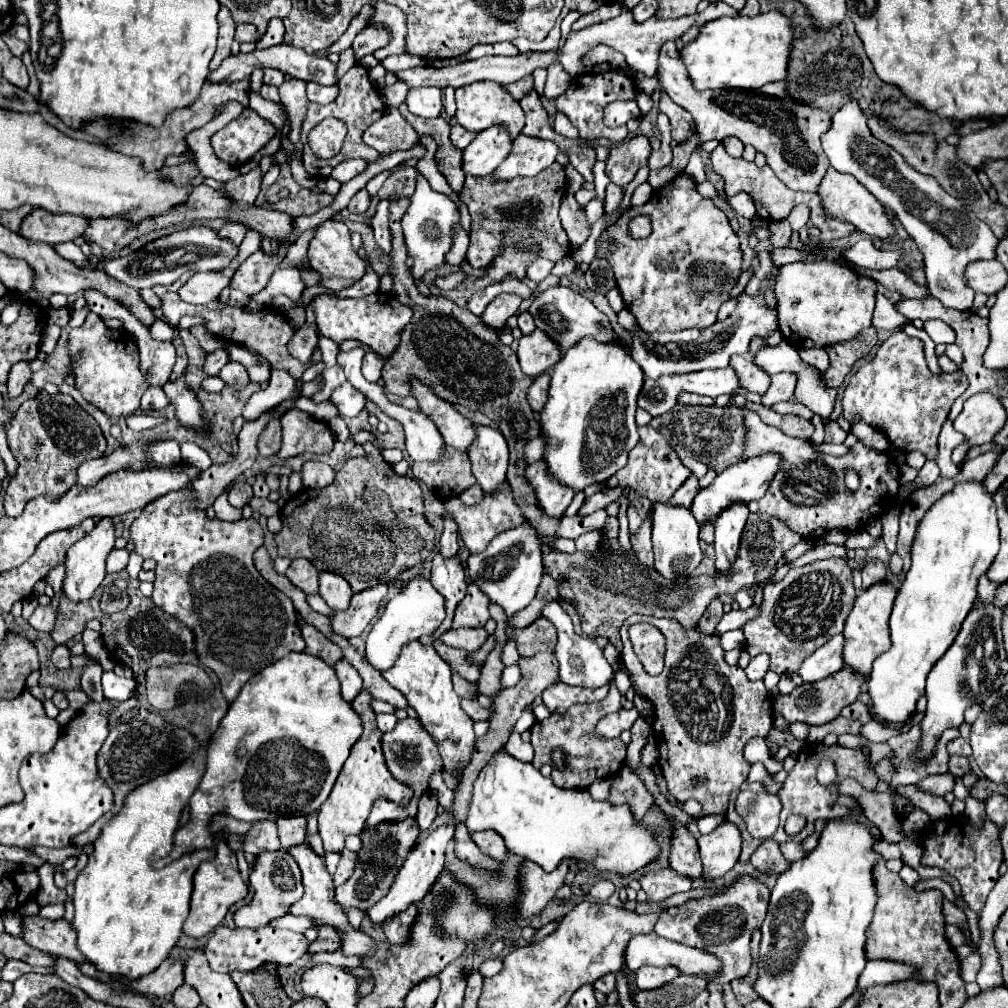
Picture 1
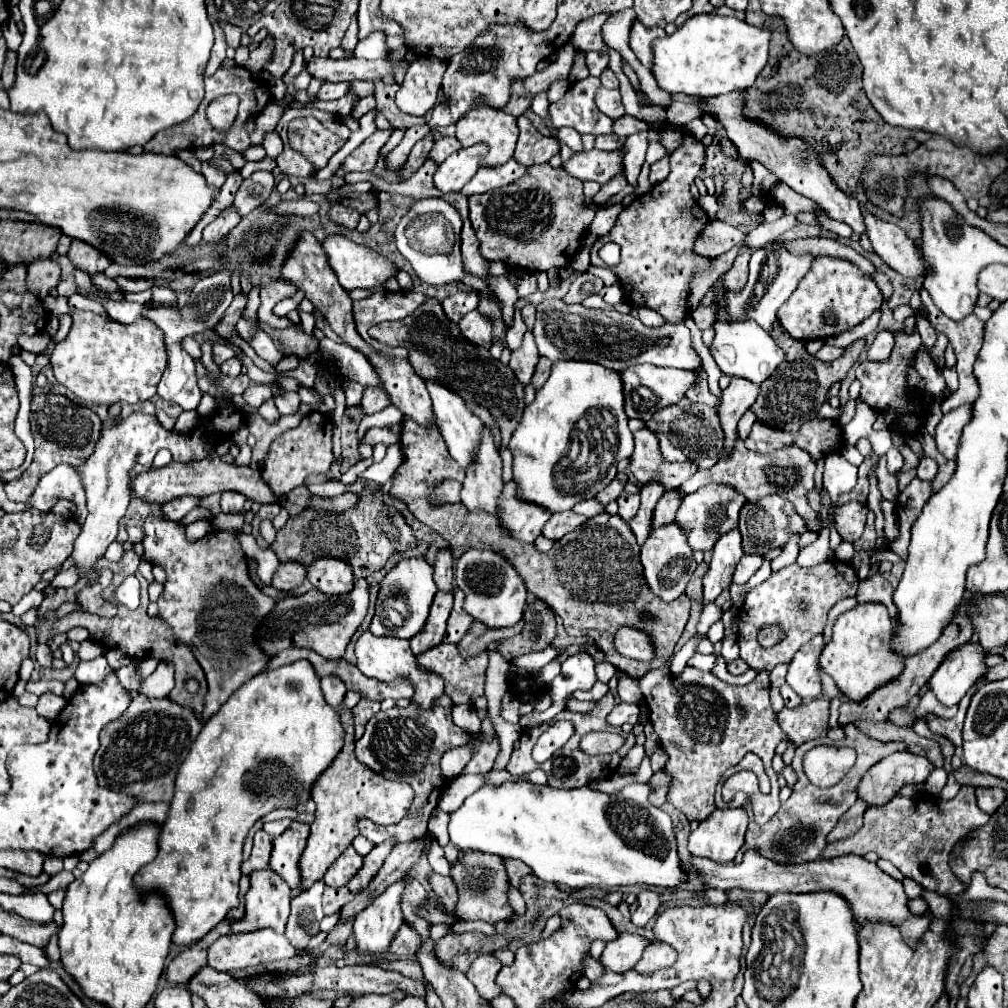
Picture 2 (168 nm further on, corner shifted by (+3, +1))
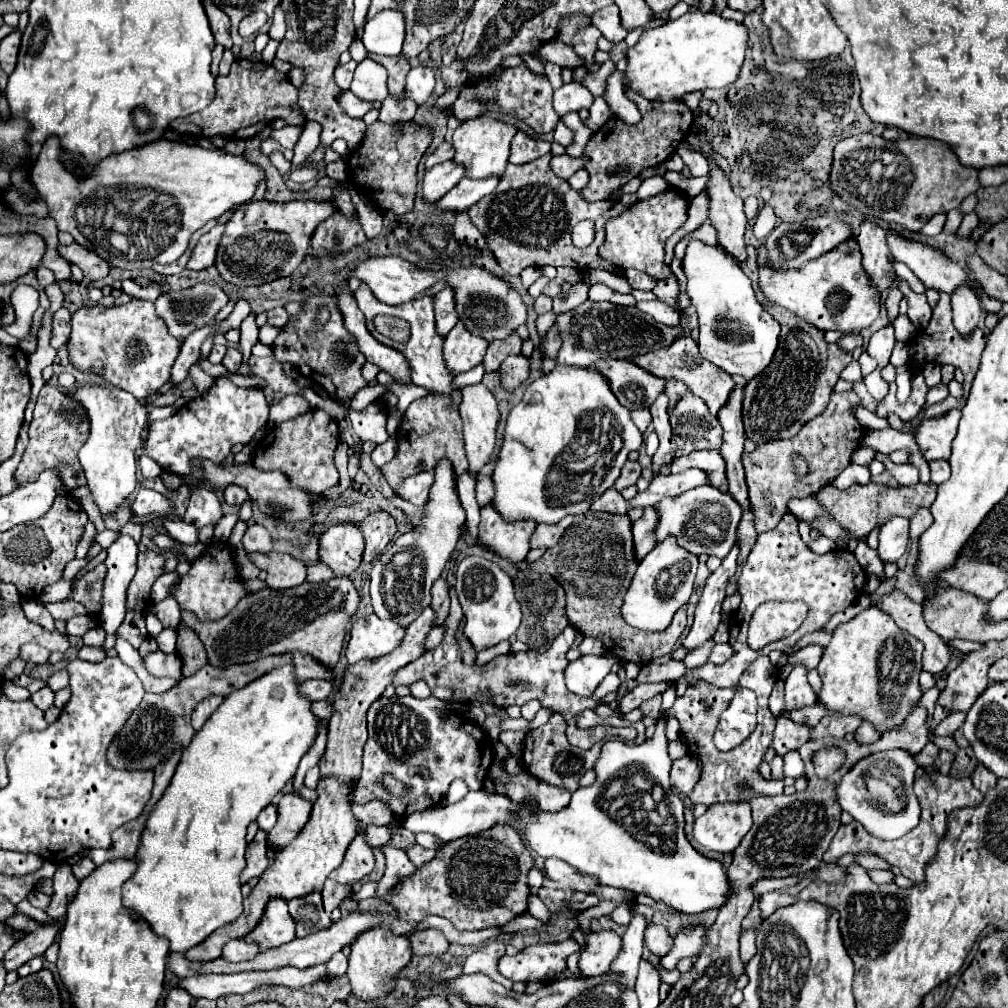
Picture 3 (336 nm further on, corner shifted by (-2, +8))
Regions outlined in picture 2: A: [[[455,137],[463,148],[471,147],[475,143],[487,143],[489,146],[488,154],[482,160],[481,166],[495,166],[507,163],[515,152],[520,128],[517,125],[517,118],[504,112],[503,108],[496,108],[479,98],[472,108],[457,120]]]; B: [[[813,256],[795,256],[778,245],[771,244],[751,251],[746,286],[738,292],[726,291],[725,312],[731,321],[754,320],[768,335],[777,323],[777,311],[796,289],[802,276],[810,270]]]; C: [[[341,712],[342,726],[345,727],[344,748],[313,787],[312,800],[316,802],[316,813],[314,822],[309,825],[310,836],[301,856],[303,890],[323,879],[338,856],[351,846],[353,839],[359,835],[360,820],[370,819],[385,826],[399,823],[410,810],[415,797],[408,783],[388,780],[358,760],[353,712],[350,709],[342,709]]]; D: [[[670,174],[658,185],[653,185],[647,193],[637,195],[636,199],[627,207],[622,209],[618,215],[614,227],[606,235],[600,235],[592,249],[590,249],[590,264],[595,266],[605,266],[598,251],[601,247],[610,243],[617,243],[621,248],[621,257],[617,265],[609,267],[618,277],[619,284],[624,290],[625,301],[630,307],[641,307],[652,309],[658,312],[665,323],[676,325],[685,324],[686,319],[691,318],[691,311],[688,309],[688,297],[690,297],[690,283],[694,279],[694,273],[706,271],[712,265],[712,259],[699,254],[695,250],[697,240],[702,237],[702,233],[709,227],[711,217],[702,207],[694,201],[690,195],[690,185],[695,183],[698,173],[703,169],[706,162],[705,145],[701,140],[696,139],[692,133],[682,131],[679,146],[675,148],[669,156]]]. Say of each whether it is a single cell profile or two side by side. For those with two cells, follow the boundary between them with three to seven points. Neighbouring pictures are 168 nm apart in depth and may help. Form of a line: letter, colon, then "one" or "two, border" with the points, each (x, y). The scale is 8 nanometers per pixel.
A: one
B: one
C: one
D: one

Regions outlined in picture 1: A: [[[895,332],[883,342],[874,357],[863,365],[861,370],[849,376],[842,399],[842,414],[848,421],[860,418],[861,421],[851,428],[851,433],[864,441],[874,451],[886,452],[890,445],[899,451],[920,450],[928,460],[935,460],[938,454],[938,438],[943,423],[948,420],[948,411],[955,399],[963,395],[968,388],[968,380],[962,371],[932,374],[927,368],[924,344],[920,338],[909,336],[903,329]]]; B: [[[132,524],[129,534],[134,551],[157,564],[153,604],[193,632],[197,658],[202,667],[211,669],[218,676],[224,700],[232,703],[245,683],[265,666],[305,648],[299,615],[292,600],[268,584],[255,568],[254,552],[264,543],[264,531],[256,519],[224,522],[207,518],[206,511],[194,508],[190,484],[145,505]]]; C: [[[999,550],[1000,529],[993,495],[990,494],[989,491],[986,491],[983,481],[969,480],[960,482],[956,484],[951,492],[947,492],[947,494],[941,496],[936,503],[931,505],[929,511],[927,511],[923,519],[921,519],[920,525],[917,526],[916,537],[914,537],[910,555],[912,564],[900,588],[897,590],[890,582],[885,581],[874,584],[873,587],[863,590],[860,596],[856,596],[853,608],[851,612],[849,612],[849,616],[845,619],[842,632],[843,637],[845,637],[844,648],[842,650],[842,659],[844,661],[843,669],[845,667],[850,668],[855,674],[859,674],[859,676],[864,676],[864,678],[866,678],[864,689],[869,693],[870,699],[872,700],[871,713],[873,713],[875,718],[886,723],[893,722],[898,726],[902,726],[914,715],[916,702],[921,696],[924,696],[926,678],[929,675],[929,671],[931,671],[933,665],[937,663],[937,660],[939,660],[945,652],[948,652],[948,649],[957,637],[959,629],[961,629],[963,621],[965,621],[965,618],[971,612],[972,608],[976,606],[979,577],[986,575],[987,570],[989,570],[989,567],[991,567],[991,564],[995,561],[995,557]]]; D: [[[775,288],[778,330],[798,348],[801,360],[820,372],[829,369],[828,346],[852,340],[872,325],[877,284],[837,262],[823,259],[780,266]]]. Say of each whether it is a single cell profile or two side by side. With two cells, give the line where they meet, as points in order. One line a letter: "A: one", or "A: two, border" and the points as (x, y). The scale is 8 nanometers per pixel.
A: two, border (861, 421), (865, 421), (878, 429), (890, 444)
B: one
C: two, border (898, 590), (888, 619), (890, 645), (872, 661), (871, 670), (866, 679)
D: two, border (798, 349), (800, 347), (824, 347), (826, 349)

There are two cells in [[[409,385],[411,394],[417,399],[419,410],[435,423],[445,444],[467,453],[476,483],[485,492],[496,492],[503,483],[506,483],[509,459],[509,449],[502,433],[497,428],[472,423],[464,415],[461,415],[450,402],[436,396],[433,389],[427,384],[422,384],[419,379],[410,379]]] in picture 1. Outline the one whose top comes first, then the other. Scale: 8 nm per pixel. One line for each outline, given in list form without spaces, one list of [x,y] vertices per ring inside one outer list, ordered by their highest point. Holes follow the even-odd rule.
[[[410,379],[409,385],[419,410],[435,423],[445,444],[466,453],[475,439],[473,423],[419,379]]]
[[[474,424],[475,439],[467,448],[467,456],[476,483],[485,492],[496,492],[506,483],[509,449],[497,428]]]

